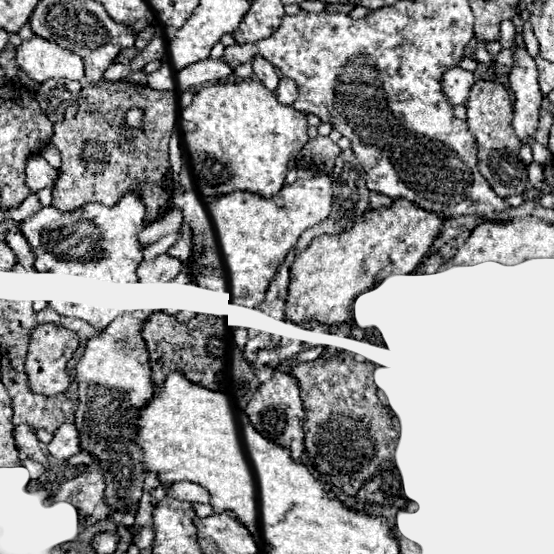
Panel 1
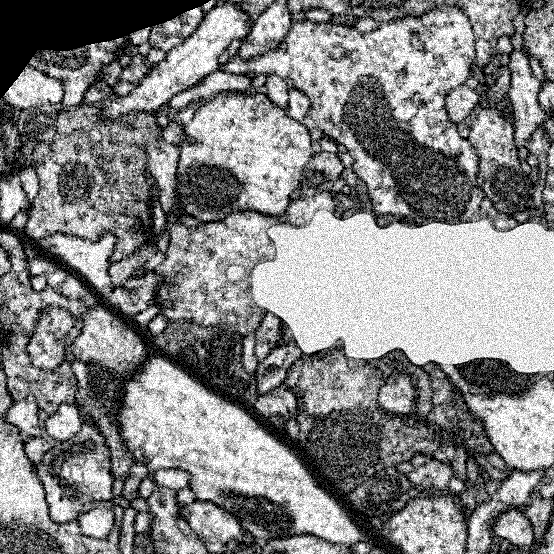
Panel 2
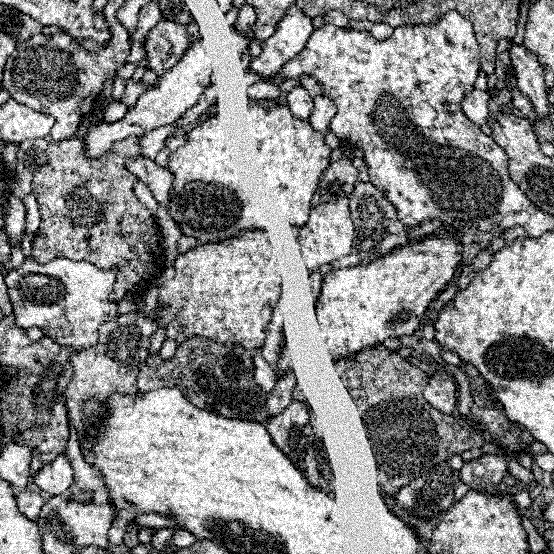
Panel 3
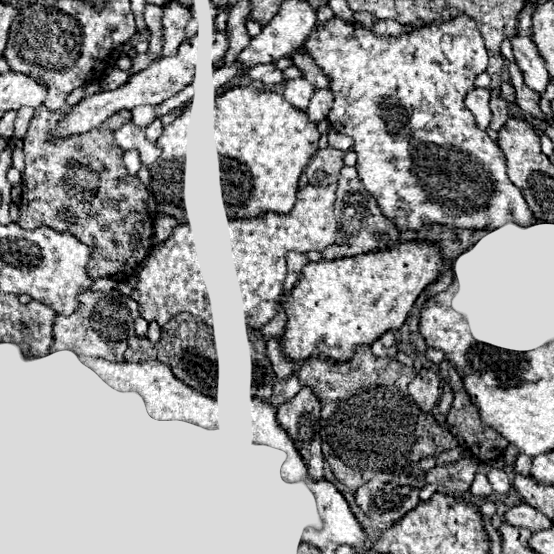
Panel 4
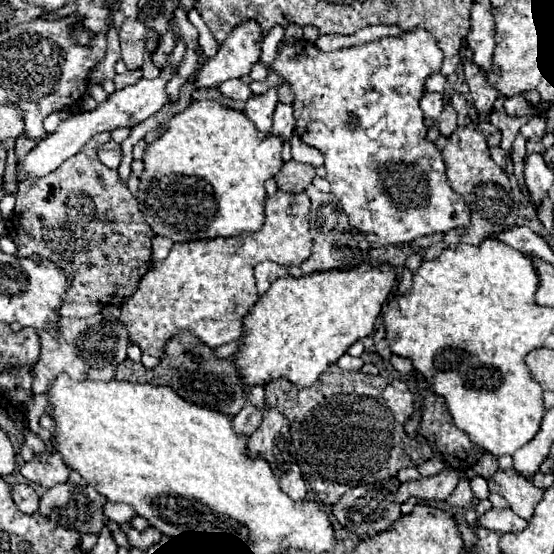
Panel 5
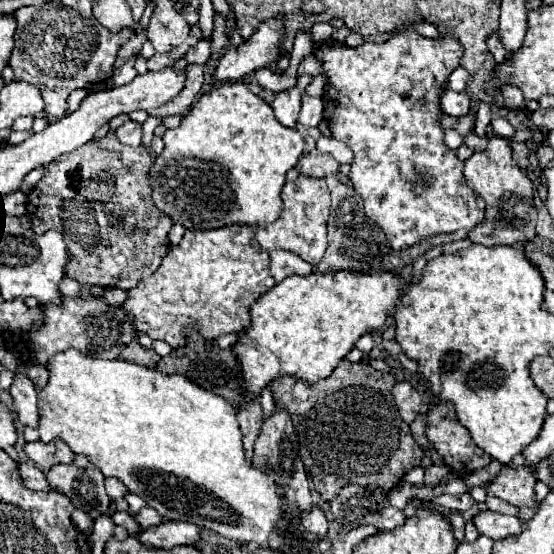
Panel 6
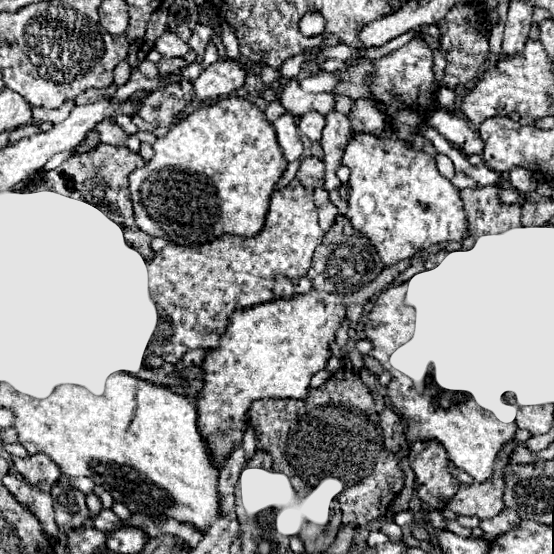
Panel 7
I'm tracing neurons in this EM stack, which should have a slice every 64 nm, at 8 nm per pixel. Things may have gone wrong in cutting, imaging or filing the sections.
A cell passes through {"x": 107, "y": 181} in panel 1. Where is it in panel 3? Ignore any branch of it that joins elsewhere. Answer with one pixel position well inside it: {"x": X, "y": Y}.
{"x": 89, "y": 213}

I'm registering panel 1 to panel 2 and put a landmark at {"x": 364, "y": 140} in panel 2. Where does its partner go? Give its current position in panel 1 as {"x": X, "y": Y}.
{"x": 358, "y": 127}

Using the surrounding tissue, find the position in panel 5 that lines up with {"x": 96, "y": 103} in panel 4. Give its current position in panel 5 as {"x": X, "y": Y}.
{"x": 81, "y": 124}

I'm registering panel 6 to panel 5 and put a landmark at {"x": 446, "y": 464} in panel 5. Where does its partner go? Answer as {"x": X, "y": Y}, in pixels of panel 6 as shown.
{"x": 451, "y": 463}

